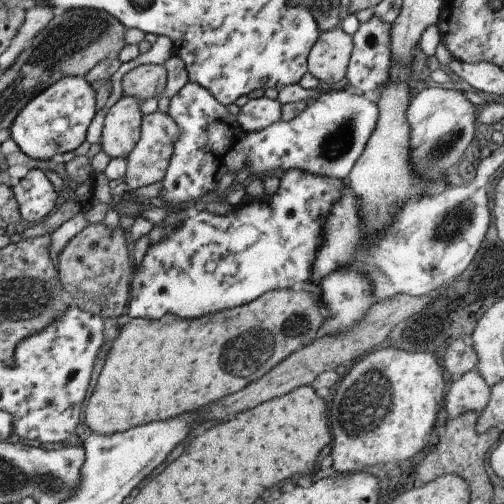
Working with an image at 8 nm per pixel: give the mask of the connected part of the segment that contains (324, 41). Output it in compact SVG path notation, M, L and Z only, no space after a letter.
M337 26L320 32L306 58L306 71L325 87L345 76L352 49L352 37Z

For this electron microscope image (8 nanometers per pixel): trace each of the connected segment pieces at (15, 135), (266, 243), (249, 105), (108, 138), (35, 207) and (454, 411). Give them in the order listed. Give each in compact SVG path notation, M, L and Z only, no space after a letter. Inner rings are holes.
M61 77L35 93L13 117L8 136L34 161L48 161L55 154L72 151L85 140L85 130L95 113L94 92L81 77Z
M289 169L279 175L279 186L271 195L250 197L248 201L234 205L228 214L215 215L202 208L192 212L179 228L175 227L146 248L139 266L131 274L125 319L141 316L153 320L163 314L199 318L203 314L250 303L269 291L291 289L295 282L305 282L312 274L315 255L322 246L326 218L342 195L344 184L345 180L335 177Z
M265 95L249 99L238 108L238 113L234 119L244 133L261 131L262 128L280 120L279 101L269 99Z
M121 96L107 110L98 143L110 159L125 159L139 140L143 114L138 104L132 97Z
M39 169L27 171L26 175L10 189L16 200L20 218L36 224L51 212L58 194Z
M475 369L454 378L442 400L447 418L454 419L463 413L480 413L489 395L490 388Z

